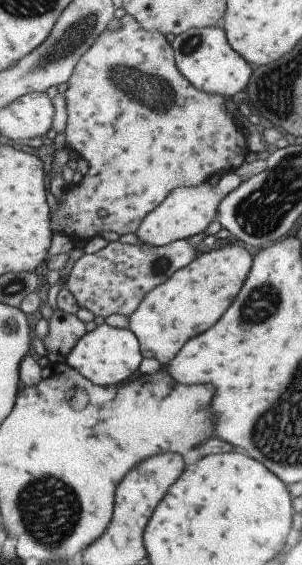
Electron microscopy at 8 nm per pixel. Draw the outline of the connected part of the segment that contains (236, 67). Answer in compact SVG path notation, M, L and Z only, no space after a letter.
M222 25L189 29L177 35L172 44L181 70L198 89L227 98L236 97L238 93L249 89L256 68L230 43Z

